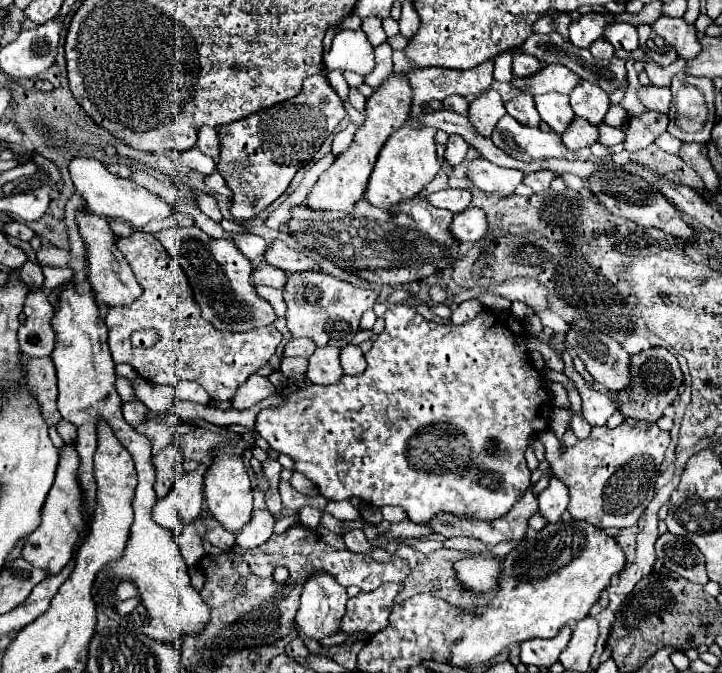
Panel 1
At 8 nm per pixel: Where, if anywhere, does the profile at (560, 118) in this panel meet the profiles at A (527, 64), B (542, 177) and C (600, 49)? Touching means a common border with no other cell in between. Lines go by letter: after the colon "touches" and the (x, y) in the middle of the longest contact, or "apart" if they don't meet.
A: apart
B: apart
C: apart

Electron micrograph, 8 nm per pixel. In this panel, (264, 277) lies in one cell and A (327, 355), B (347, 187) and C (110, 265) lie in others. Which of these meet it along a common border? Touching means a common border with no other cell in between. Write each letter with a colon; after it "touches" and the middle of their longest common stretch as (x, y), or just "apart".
A: apart
B: apart
C: apart

